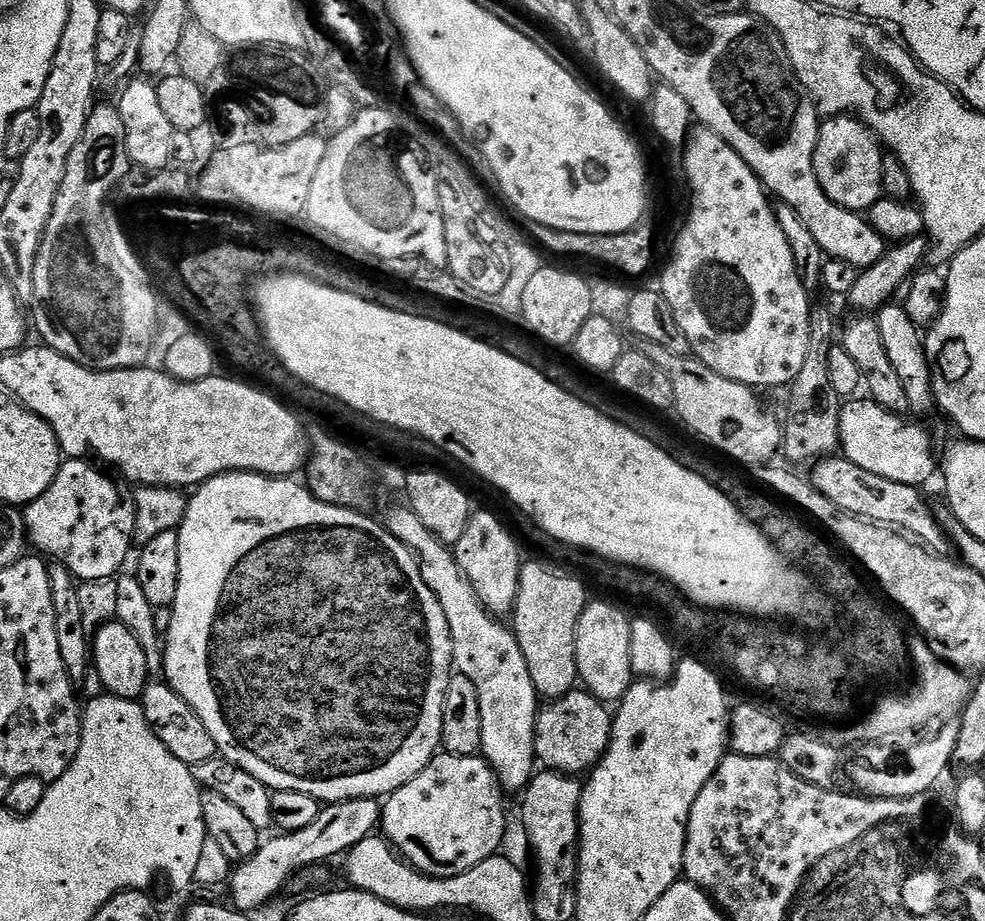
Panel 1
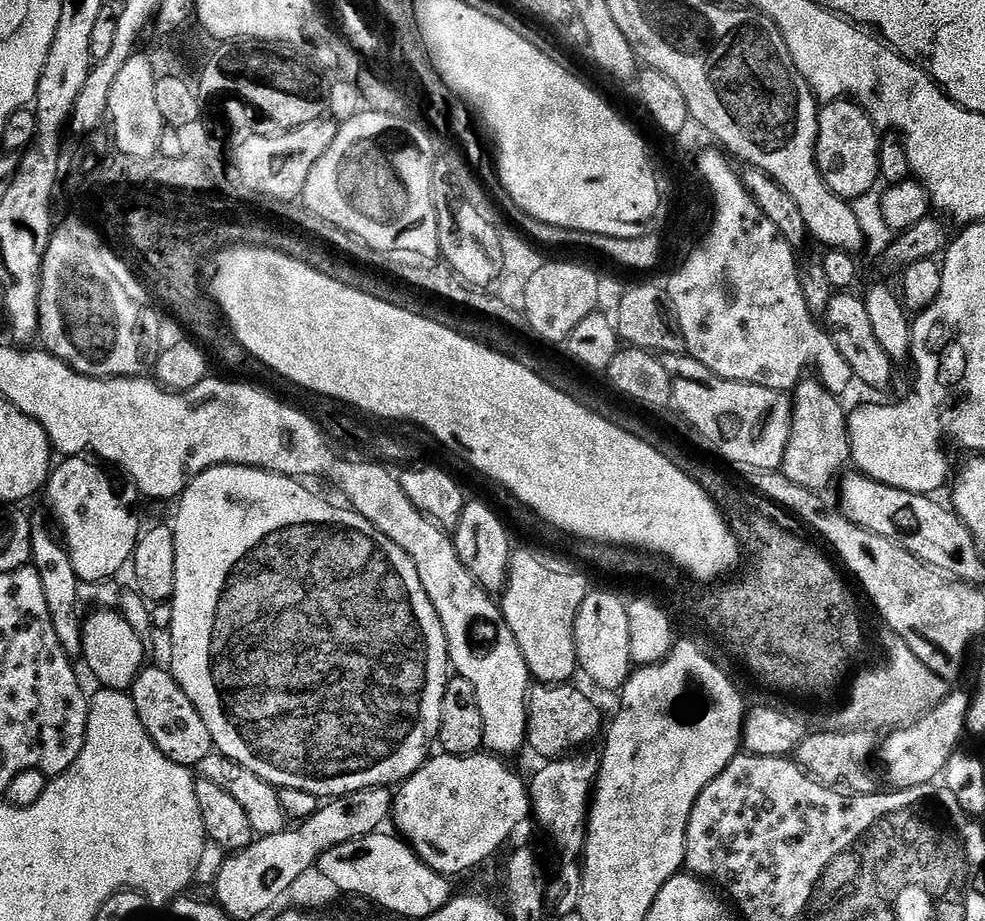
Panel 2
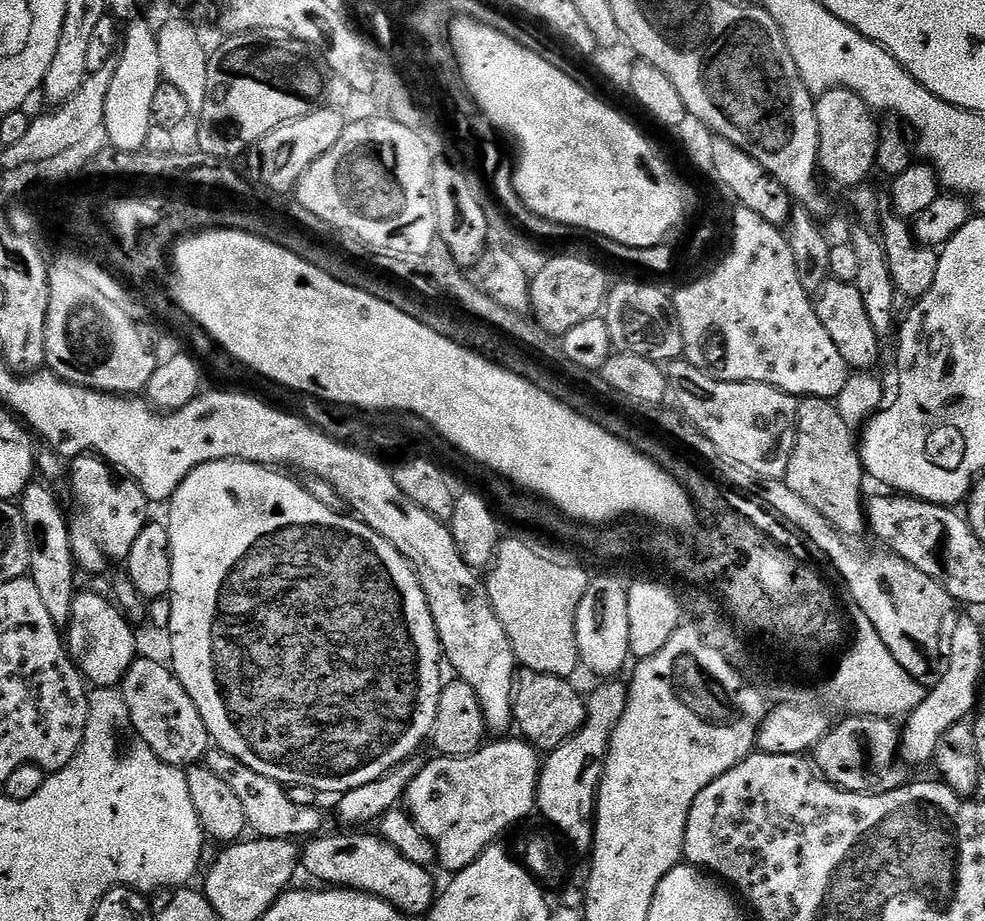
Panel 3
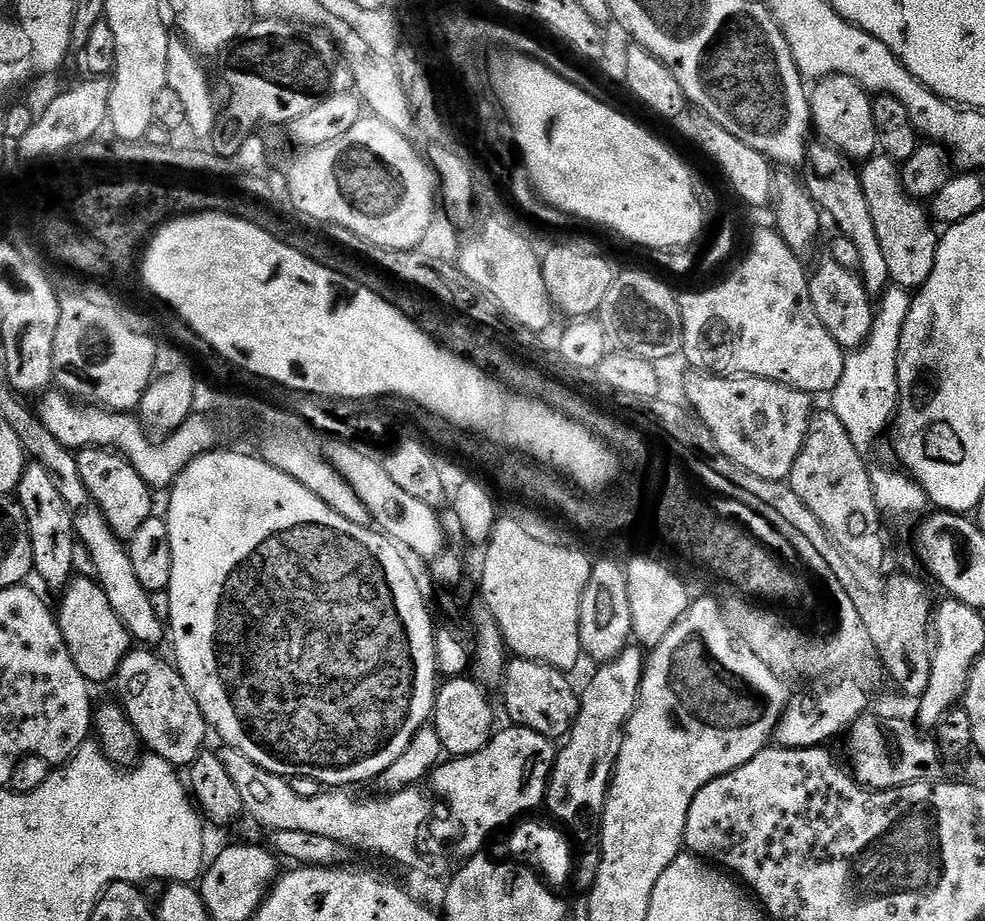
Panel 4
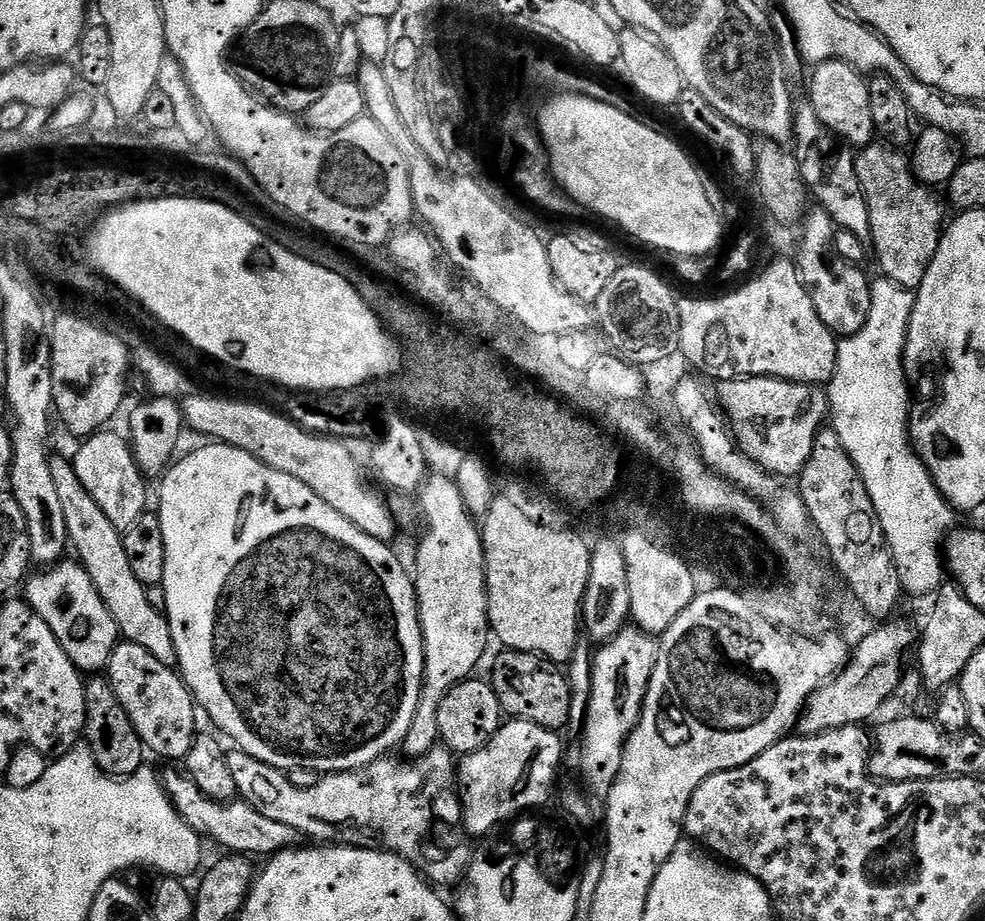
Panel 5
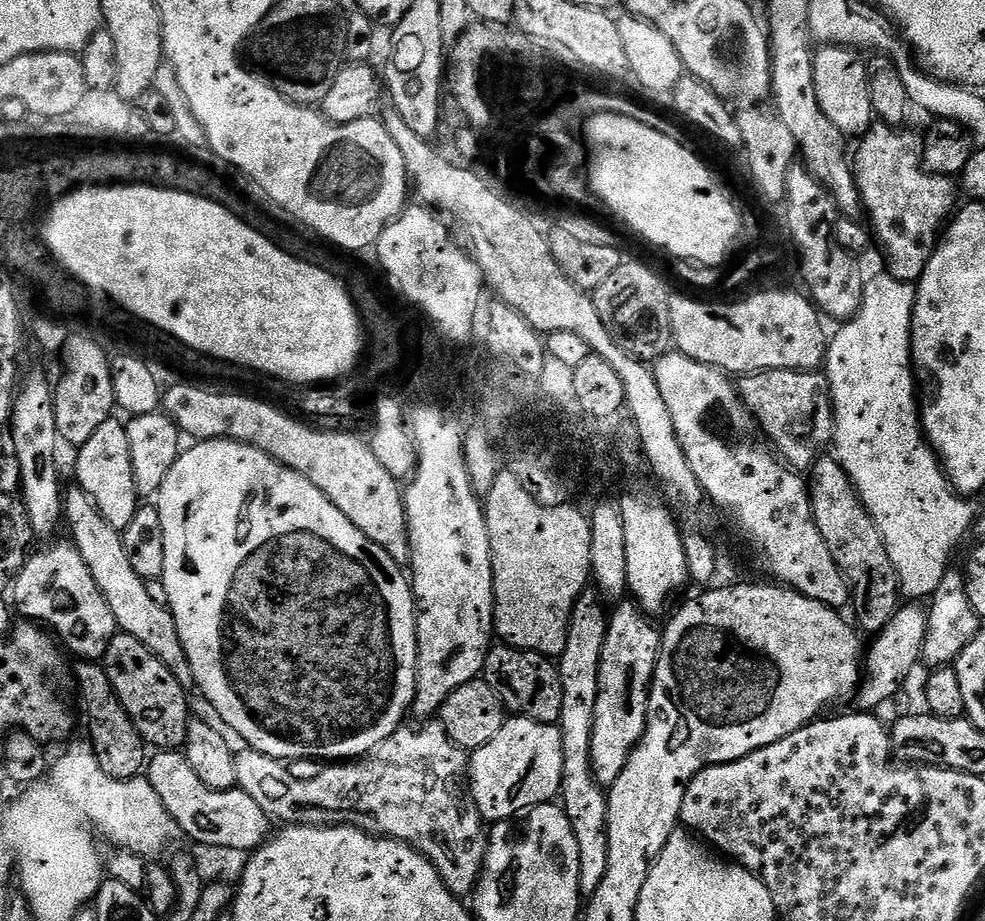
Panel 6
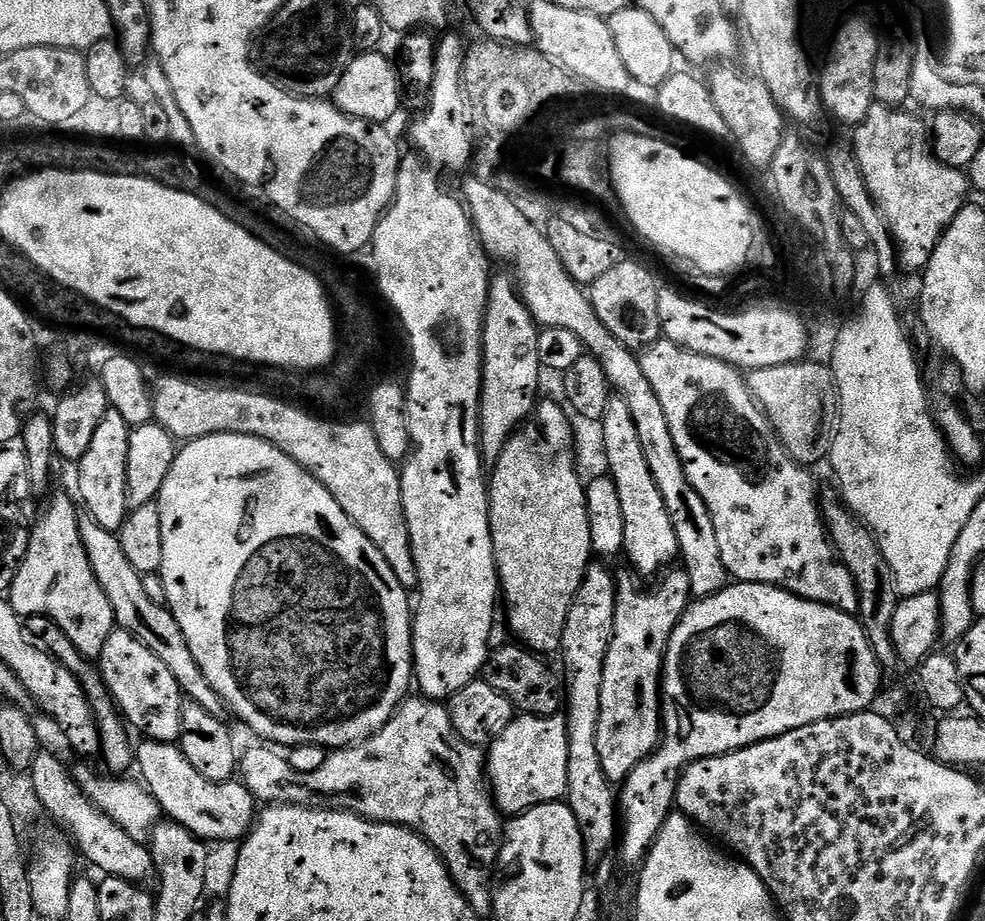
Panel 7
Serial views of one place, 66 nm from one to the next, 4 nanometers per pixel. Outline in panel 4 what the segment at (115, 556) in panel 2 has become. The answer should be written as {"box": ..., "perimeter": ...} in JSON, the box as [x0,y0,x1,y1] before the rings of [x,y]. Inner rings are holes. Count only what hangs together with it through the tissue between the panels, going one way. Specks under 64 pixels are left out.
{"box":[76,447,154,542],"perimeter":[[[98,447],[85,448],[76,456],[76,461],[78,474],[82,482],[86,482],[86,490],[90,490],[90,494],[98,502],[114,534],[125,542],[131,540],[142,526],[142,522],[146,522],[154,515],[153,489],[149,488],[146,481],[140,477],[138,470],[134,470],[134,466],[115,450]]]}

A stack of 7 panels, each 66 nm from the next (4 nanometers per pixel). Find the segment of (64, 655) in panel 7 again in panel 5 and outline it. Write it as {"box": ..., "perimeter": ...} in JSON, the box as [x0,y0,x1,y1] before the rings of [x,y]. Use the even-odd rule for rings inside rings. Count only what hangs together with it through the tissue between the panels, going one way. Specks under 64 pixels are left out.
{"box":[84,676,146,779],"perimeter":[[[102,676],[91,677],[85,683],[86,694],[86,726],[84,740],[91,747],[95,761],[102,771],[116,779],[132,776],[145,765],[146,749],[129,715],[124,711],[122,704],[107,679]]]}

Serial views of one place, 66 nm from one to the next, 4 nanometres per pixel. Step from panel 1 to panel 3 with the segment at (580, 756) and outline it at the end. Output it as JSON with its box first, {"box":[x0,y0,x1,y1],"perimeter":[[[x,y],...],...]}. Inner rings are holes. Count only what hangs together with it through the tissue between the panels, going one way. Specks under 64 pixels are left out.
{"box":[512,671,588,754],"perimeter":[[[521,671],[516,678],[516,694],[512,697],[512,718],[519,735],[533,748],[547,754],[570,739],[584,725],[588,713],[585,697],[580,697],[571,679],[547,676],[541,672]]]}

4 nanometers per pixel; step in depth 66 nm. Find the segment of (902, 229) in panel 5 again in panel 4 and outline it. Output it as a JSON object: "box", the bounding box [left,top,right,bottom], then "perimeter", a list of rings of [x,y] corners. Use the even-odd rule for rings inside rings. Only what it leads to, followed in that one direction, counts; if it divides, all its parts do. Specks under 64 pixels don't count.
{"box":[859,154,940,290],"perimeter":[[[877,154],[863,161],[859,174],[866,202],[870,205],[870,218],[874,218],[874,231],[878,234],[878,243],[886,258],[889,281],[898,288],[918,290],[934,270],[940,245],[929,209],[921,201],[906,194],[900,177],[900,165],[895,164],[890,157]]]}

